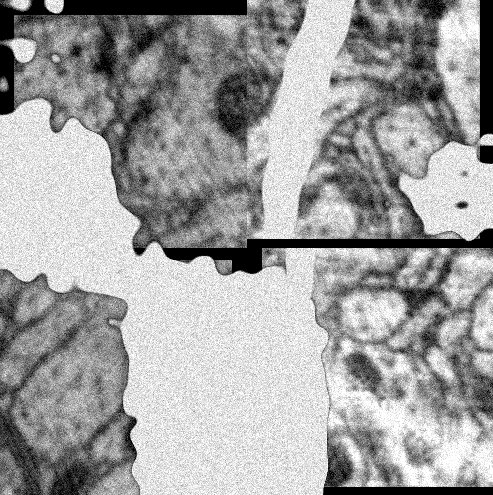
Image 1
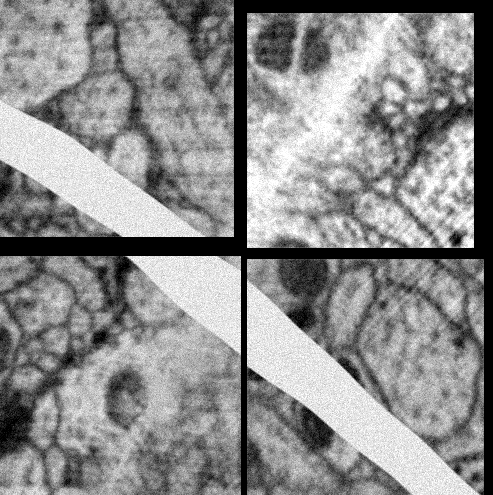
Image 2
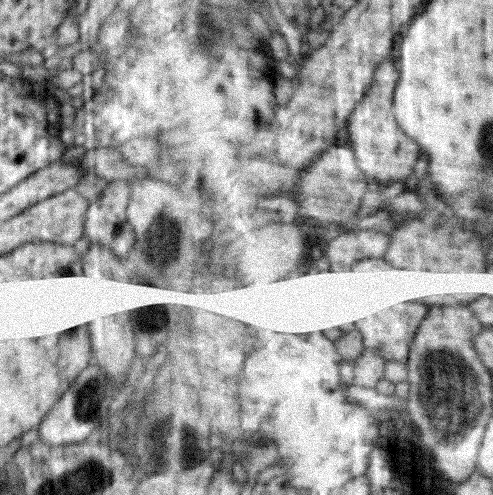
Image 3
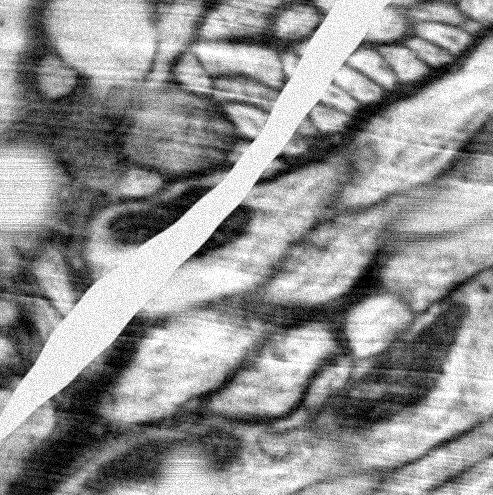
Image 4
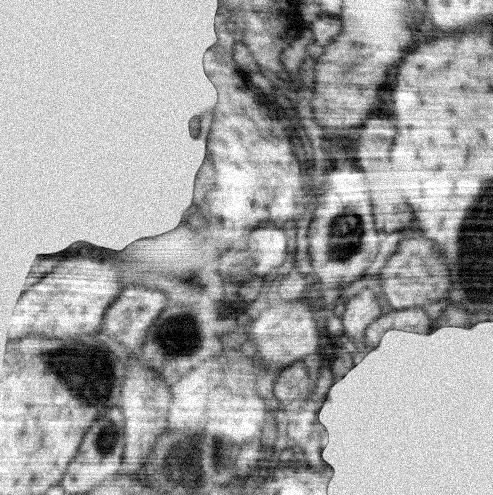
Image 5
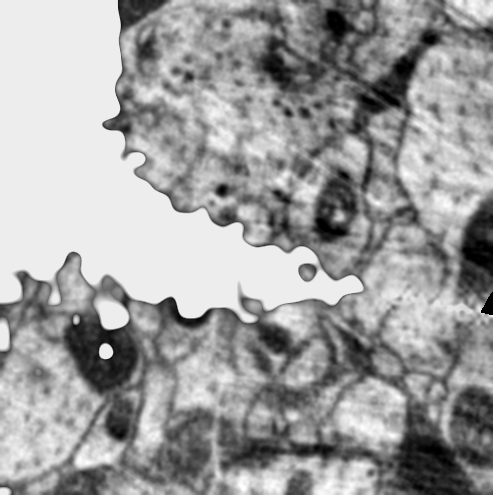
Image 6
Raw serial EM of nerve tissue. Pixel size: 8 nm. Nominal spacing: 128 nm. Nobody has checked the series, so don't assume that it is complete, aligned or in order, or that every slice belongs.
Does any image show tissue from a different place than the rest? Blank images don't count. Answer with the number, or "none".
4

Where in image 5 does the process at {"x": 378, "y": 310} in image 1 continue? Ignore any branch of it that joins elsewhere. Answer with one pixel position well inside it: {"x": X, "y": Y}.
{"x": 288, "y": 333}

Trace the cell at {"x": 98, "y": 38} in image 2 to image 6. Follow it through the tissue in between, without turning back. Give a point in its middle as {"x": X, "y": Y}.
{"x": 385, "y": 196}

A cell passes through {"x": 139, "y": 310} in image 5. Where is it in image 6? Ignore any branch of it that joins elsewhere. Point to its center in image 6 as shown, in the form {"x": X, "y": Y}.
{"x": 143, "y": 311}

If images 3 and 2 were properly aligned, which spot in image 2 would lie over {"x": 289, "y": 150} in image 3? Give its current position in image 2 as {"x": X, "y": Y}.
{"x": 185, "y": 132}

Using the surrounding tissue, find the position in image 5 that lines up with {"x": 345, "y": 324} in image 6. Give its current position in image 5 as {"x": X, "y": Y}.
{"x": 332, "y": 339}

